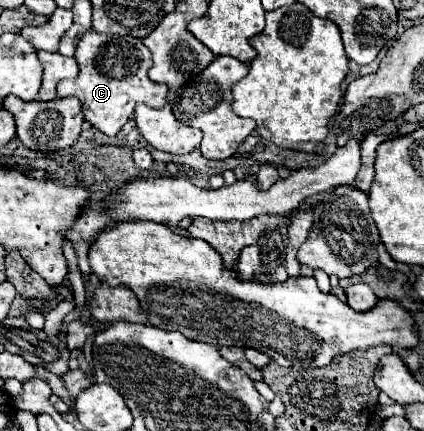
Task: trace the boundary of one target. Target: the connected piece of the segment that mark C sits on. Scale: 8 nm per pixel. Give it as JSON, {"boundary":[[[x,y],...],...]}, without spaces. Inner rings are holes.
{"boundary":[[[88,30],[78,42],[76,62],[80,66],[78,78],[60,82],[58,96],[76,96],[82,104],[84,118],[106,136],[116,136],[120,132],[134,114],[138,102],[144,102],[150,108],[162,108],[166,104],[168,86],[148,78],[148,70],[152,68],[150,50],[134,36],[106,36]]]}

